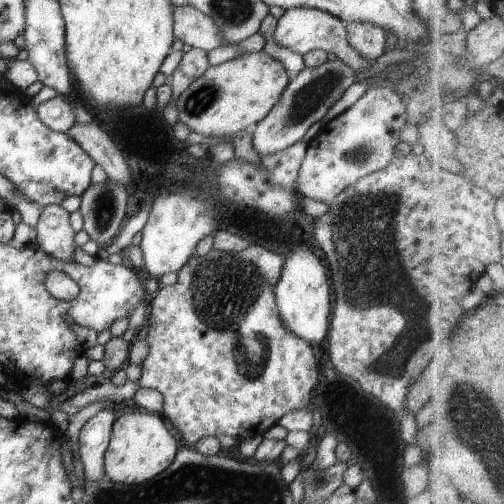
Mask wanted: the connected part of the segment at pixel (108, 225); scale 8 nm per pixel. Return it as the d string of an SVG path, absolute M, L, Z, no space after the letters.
M109 178L101 185L90 184L78 209L83 219L82 231L99 244L113 238L127 212L125 200L126 190Z

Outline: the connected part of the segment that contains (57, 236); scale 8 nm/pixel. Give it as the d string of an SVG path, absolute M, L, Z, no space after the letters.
M50 205L40 210L36 246L61 261L73 261L74 232L69 224L69 213L61 206Z

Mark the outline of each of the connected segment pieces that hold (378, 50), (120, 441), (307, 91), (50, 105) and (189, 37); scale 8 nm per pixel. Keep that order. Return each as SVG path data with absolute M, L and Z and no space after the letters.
M354 21L345 24L346 43L365 62L373 63L385 50L384 30L372 23Z
M127 412L111 425L109 443L103 454L103 474L110 482L137 485L162 472L177 454L177 442L167 432L160 416L151 412Z
M338 59L326 61L316 68L304 67L285 86L277 103L267 112L267 115L255 124L255 132L251 146L259 157L267 157L272 153L284 150L300 140L307 130L320 119L323 119L345 90L353 83L356 75L349 66Z
M58 94L54 98L49 98L49 100L45 100L35 108L35 113L39 118L39 121L47 126L50 130L59 133L67 133L69 128L72 128L75 124L75 114L73 114L73 110L71 110L71 103L67 104L67 98Z
M188 4L172 8L172 18L173 39L181 41L183 45L205 53L220 45L227 45L227 42L220 38L214 23Z

